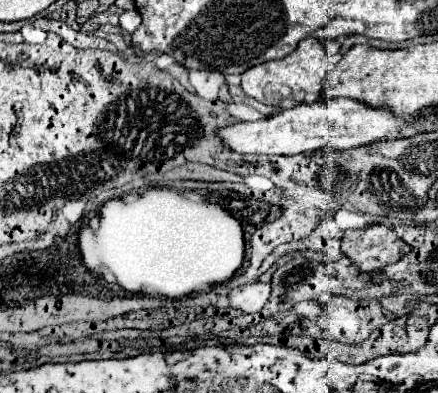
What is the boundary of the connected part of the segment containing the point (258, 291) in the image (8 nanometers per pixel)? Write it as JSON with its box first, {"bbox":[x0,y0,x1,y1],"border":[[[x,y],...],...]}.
{"bbox":[229,281,271,313],"border":[[[255,281],[255,283],[243,285],[243,287],[231,289],[229,299],[231,299],[231,307],[241,309],[245,313],[257,313],[263,309],[269,295],[271,295],[271,285]]]}

